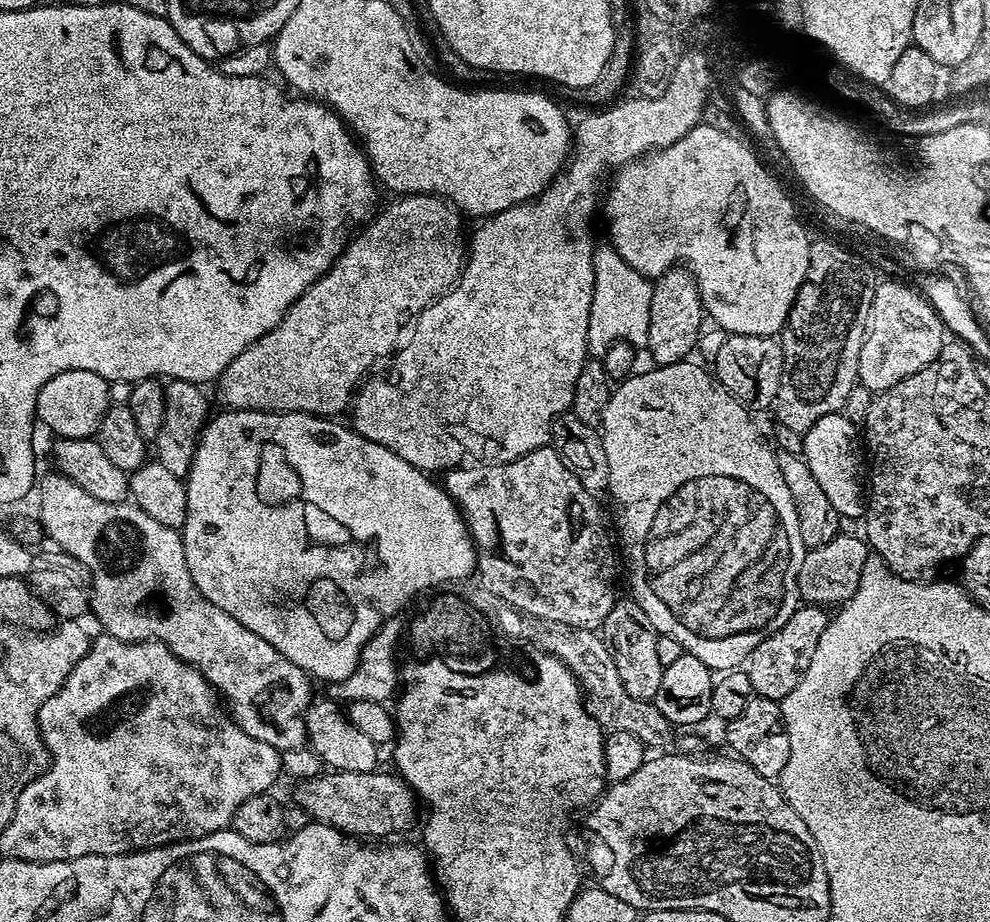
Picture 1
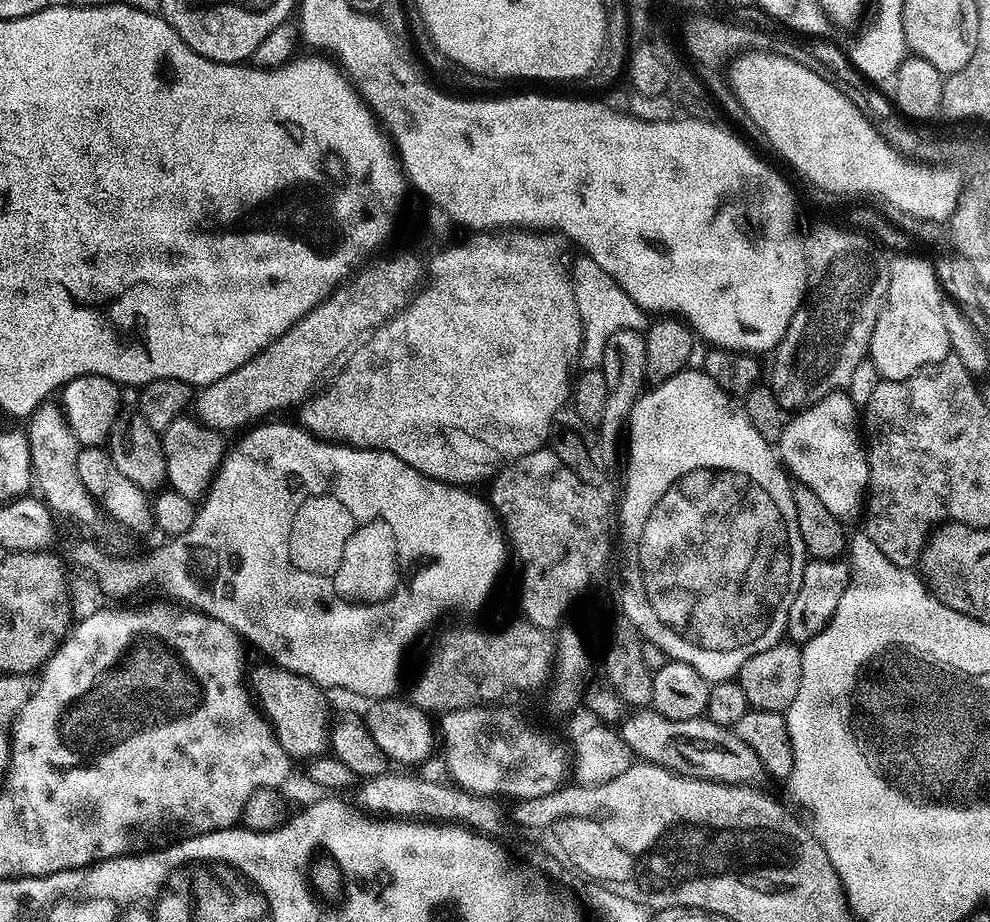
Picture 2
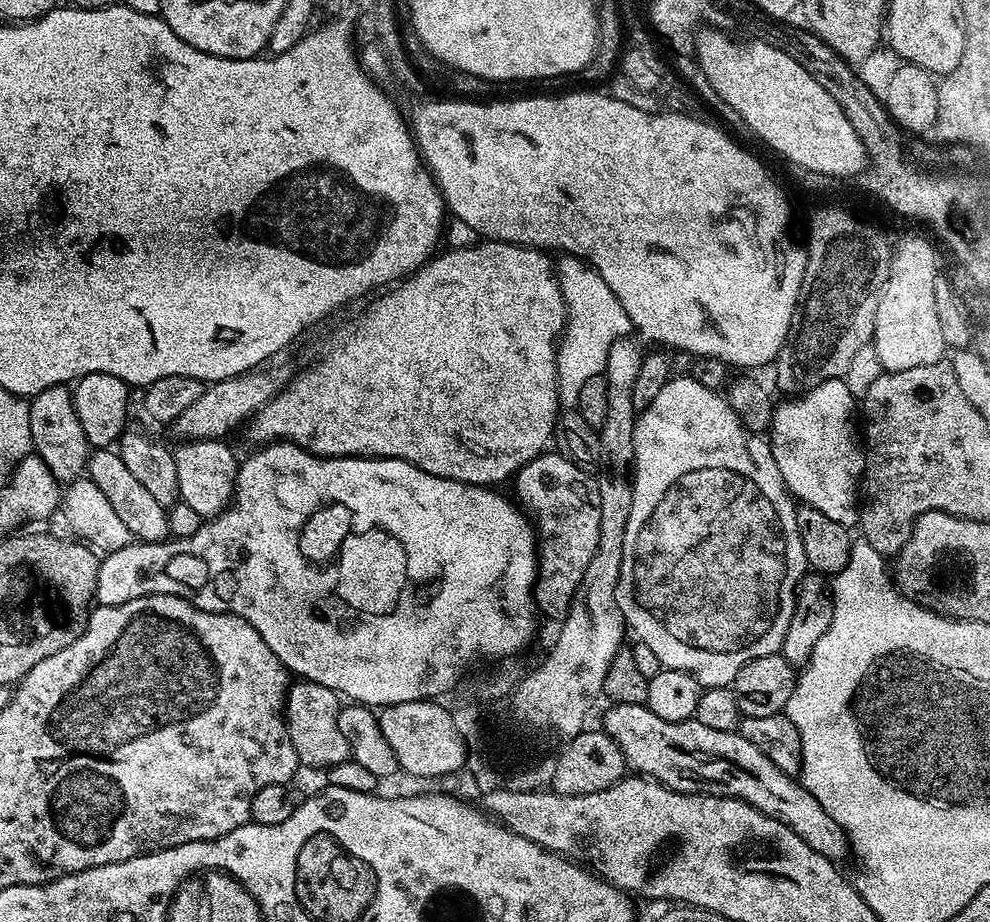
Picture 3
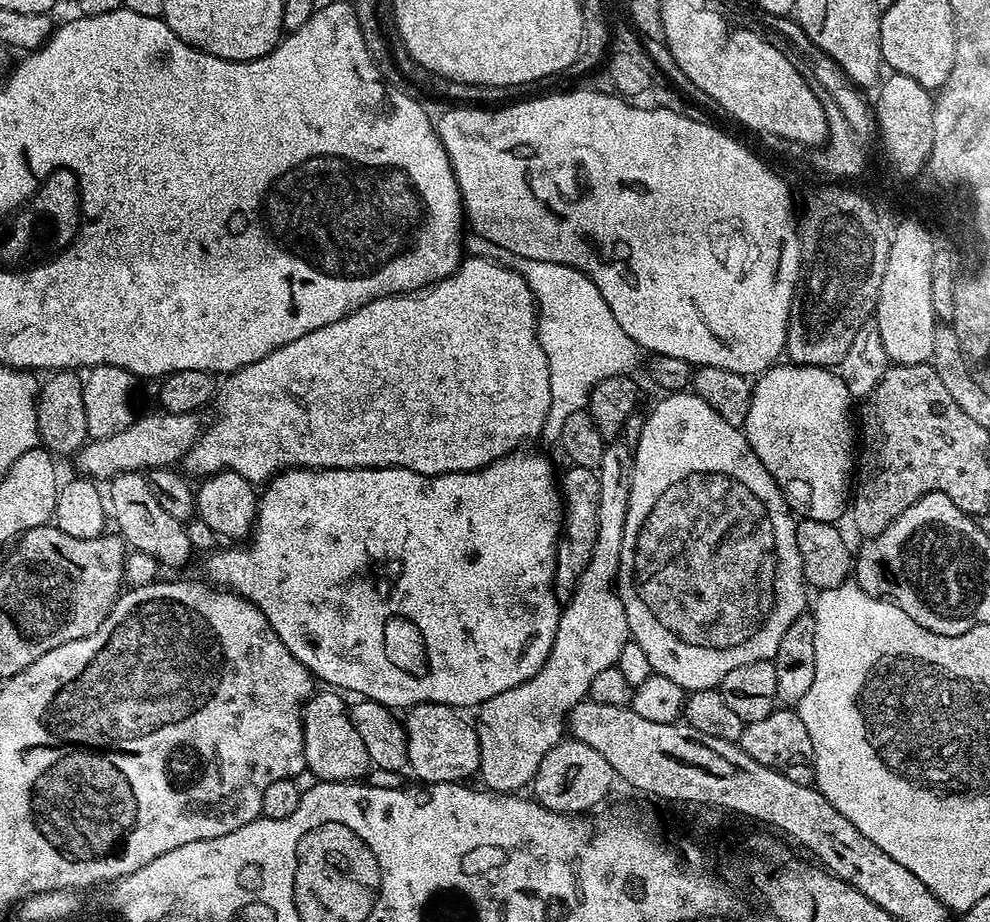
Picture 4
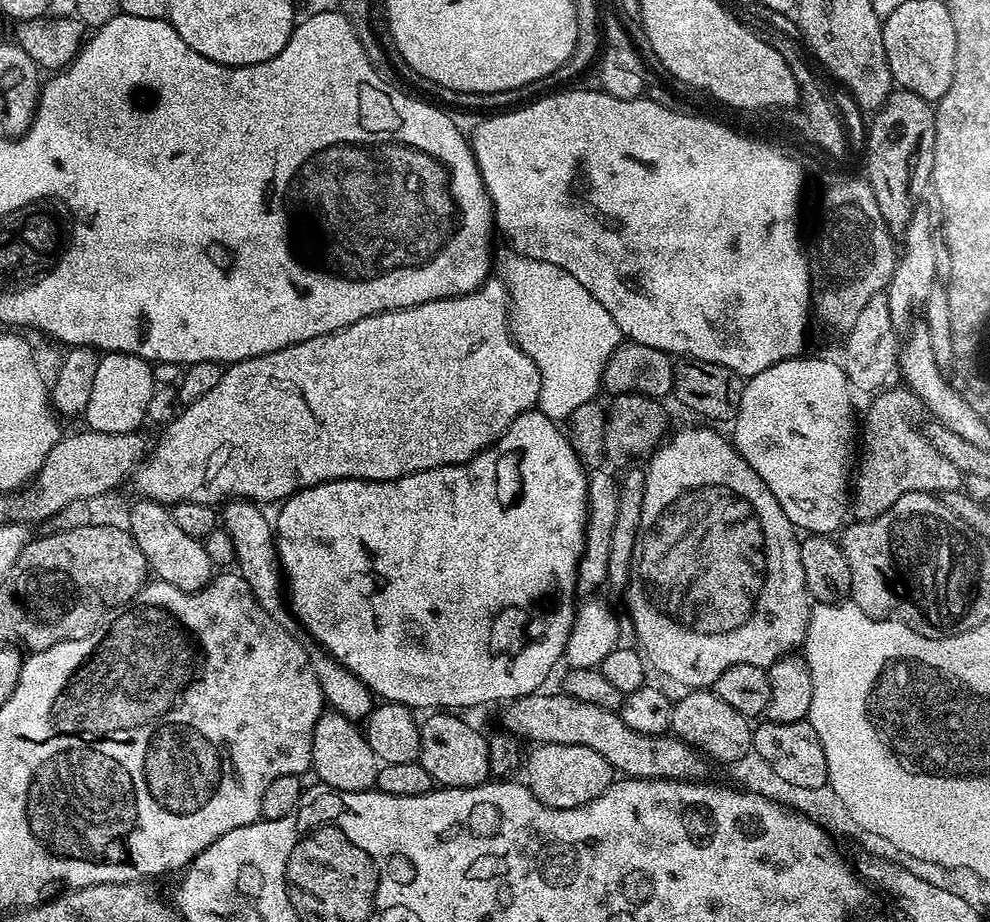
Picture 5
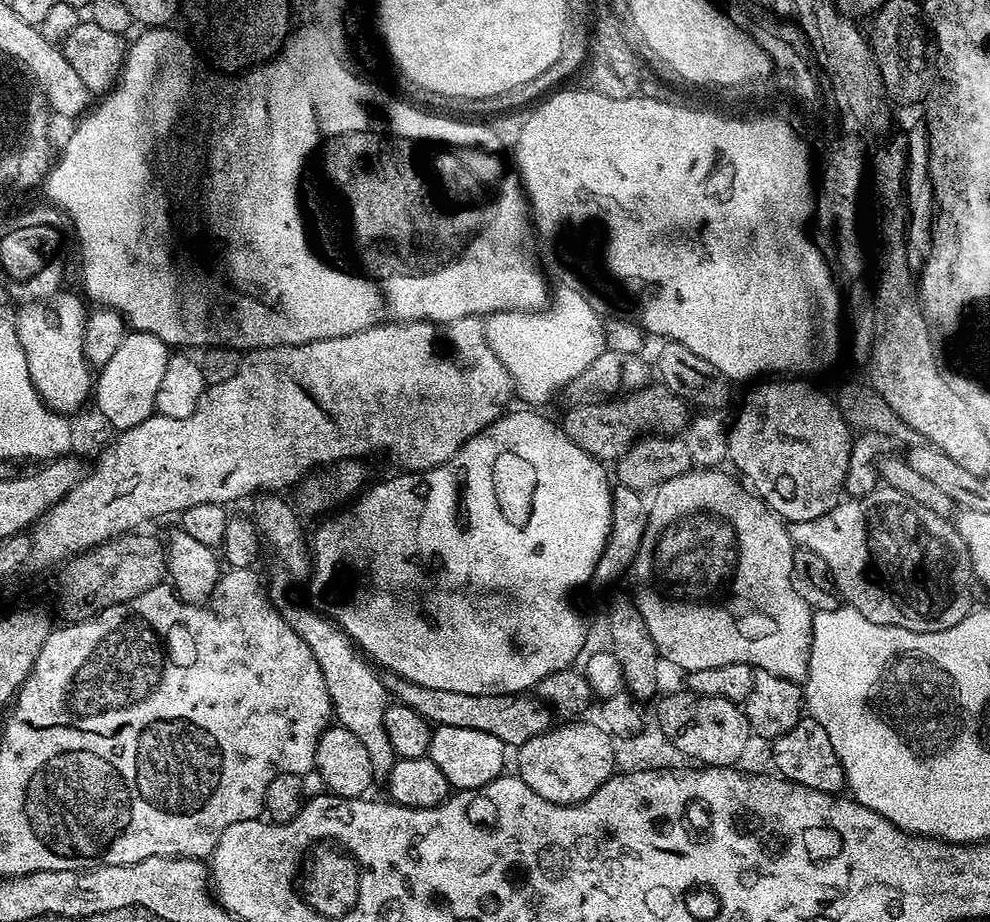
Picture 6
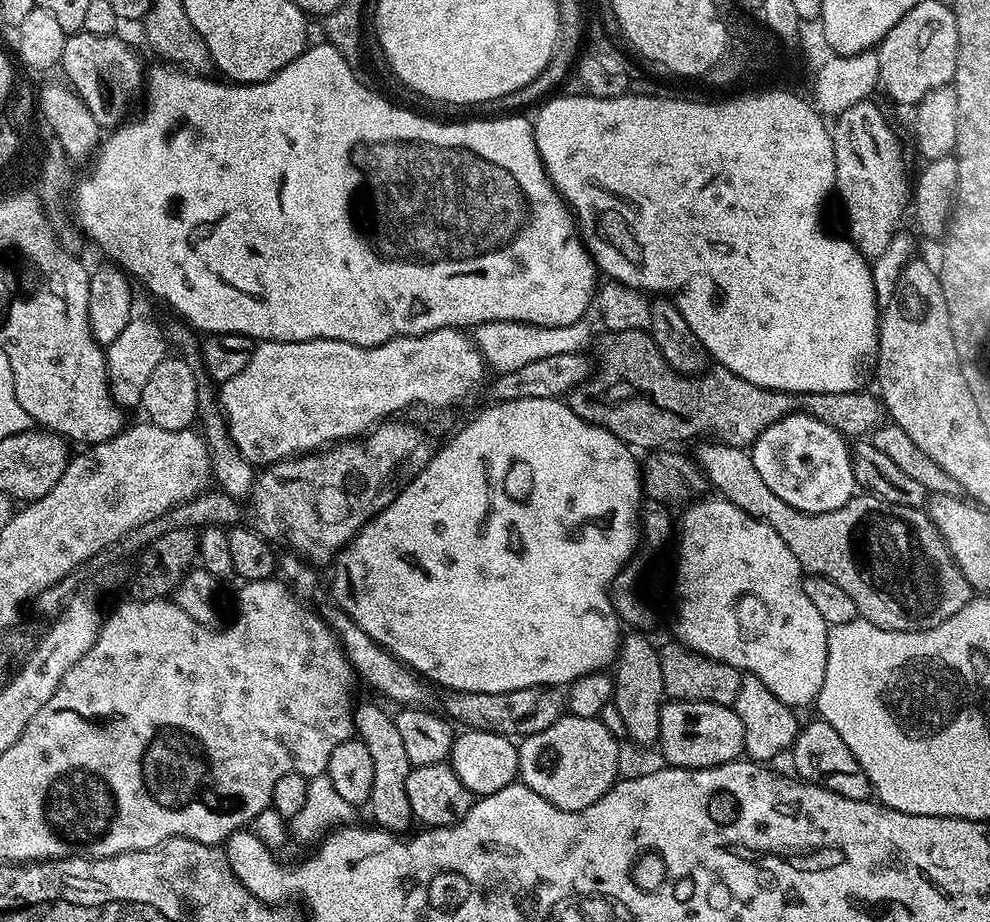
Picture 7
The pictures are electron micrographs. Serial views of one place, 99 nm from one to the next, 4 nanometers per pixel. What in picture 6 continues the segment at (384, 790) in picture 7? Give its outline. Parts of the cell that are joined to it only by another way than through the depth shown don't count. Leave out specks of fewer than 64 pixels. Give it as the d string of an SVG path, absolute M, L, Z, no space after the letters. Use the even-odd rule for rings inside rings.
M276 580L266 588L268 598L272 601L280 617L288 623L290 630L298 634L298 638L310 646L310 654L314 654L314 662L322 670L322 678L326 682L326 694L330 694L332 715L339 727L350 730L358 742L362 742L370 757L373 777L387 777L388 771L396 765L397 755L394 746L390 746L390 737L386 735L384 715L390 703L390 693L385 681L379 680L372 673L373 667L358 653L354 644L327 619L319 620L312 612L307 612L294 597L288 593L288 588L282 581Z

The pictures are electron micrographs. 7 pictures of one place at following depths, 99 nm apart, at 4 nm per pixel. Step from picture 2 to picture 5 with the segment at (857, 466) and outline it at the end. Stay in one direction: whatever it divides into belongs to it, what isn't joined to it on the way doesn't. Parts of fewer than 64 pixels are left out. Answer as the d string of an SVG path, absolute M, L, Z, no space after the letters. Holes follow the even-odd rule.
M808 355L783 360L747 377L730 436L740 456L778 498L792 525L808 534L832 534L850 512L848 455L854 452L854 392L837 361Z

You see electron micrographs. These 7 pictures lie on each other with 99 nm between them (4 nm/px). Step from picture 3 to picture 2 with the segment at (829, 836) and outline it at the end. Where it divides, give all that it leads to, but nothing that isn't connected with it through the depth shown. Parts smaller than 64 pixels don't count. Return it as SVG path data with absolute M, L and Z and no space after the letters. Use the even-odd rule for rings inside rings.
M636 710L623 721L622 735L630 750L641 761L650 764L661 764L680 776L692 776L696 780L717 780L723 784L752 784L762 769L758 756L738 738L731 728L723 728L706 718L698 720L668 720L654 710Z

